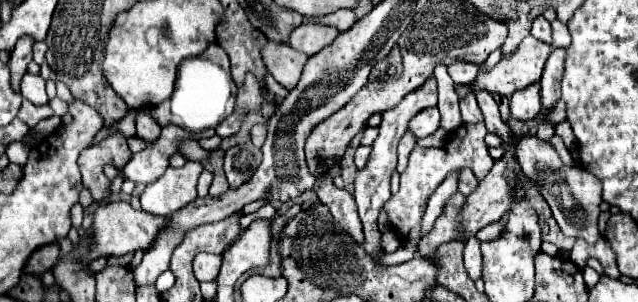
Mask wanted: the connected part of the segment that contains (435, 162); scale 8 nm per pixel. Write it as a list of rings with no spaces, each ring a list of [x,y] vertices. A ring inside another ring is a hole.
[[[483,122],[479,124],[463,124],[459,126],[451,136],[451,140],[445,142],[445,146],[441,148],[421,148],[415,146],[413,152],[408,158],[408,165],[405,172],[401,174],[401,188],[397,194],[391,196],[391,200],[383,206],[389,222],[393,226],[393,230],[397,232],[397,236],[405,238],[407,242],[411,240],[421,240],[421,218],[427,206],[429,196],[435,192],[435,188],[451,174],[457,172],[465,166],[475,166],[475,174],[481,176],[481,180],[489,174],[491,166],[493,166],[493,158],[487,152],[487,144],[485,144],[485,134],[487,128]]]

